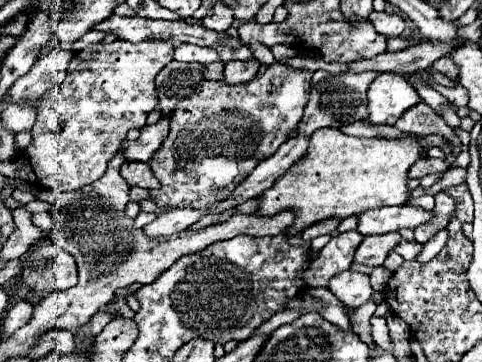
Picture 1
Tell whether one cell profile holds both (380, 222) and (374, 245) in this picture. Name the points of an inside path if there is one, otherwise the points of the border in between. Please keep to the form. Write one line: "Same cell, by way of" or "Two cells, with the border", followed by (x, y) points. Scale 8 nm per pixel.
Two cells, with the border (364, 237), (370, 235), (388, 234), (389, 232), (399, 231)

